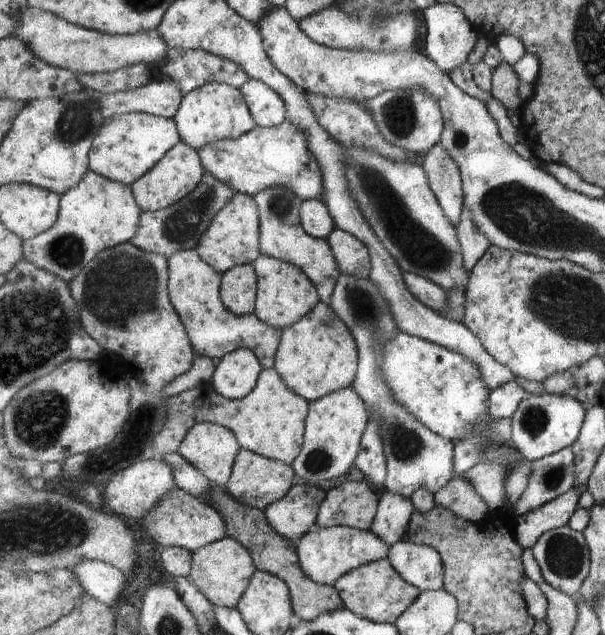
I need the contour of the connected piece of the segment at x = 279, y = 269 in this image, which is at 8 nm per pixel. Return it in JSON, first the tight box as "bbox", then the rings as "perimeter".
{"bbox":[252,255,321,330],"perimeter":[[[261,255],[252,264],[258,278],[258,295],[254,312],[269,326],[283,330],[307,316],[320,302],[321,296],[308,273],[289,261]]]}

